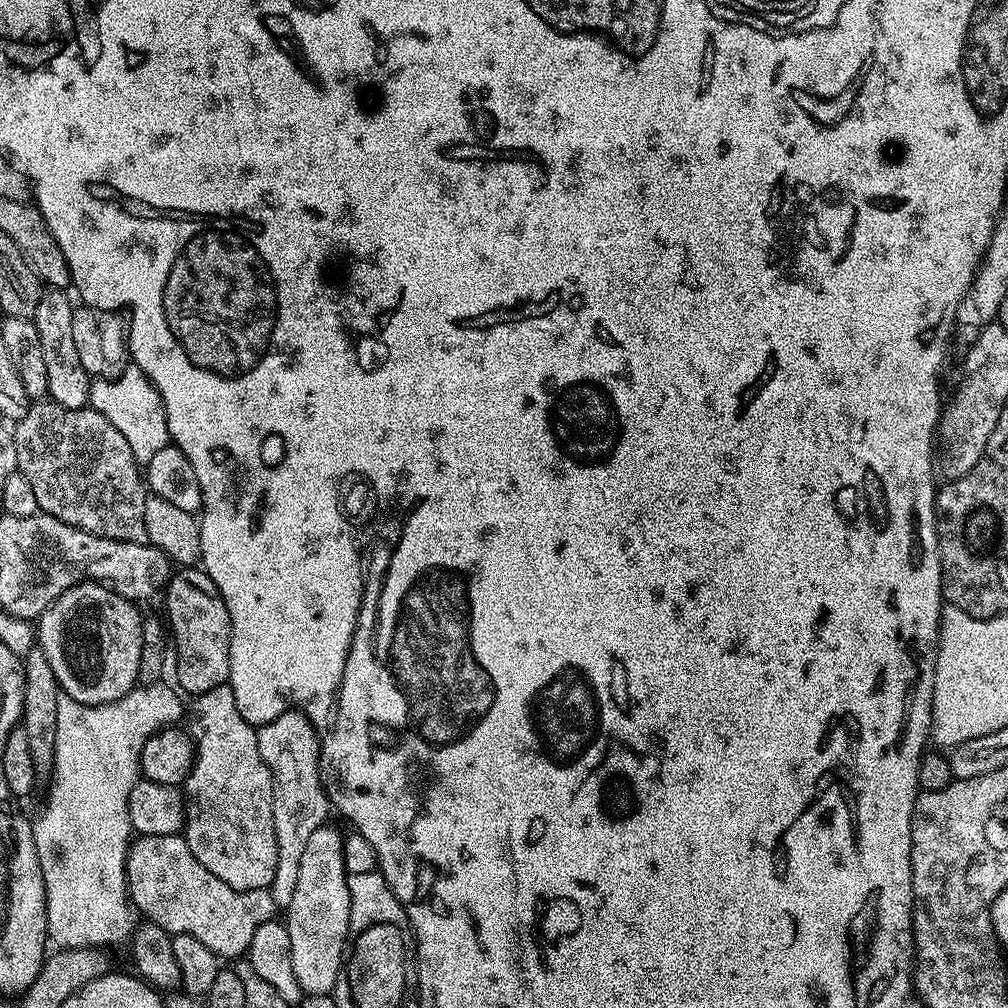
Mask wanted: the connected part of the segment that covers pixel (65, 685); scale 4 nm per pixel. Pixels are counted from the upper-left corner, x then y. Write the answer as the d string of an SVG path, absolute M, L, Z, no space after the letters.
M81 582L63 592L39 616L38 647L46 654L63 695L86 706L98 706L137 687L144 620L136 608L133 601L106 584Z

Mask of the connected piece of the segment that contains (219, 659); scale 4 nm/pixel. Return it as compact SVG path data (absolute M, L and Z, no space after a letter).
M184 566L169 579L163 596L168 607L166 624L170 629L170 644L177 652L175 683L179 691L189 692L189 697L195 698L206 690L214 690L214 686L228 683L232 627L218 586L214 586L211 578L199 567Z

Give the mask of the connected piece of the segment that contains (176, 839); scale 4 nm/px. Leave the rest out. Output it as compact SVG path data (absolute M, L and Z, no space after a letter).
M183 835L141 836L131 841L128 861L124 864L128 878L128 895L135 911L145 921L162 926L172 936L190 934L204 943L217 958L240 958L262 922L273 919L278 909L267 888L239 892L214 878L190 850Z

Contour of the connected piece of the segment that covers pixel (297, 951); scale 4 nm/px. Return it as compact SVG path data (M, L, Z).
M331 826L314 830L310 842L306 842L306 851L302 854L298 883L294 885L294 898L286 909L294 978L298 978L301 993L309 996L329 995L339 985L339 970L343 966L350 932L348 877L344 865L342 832Z

